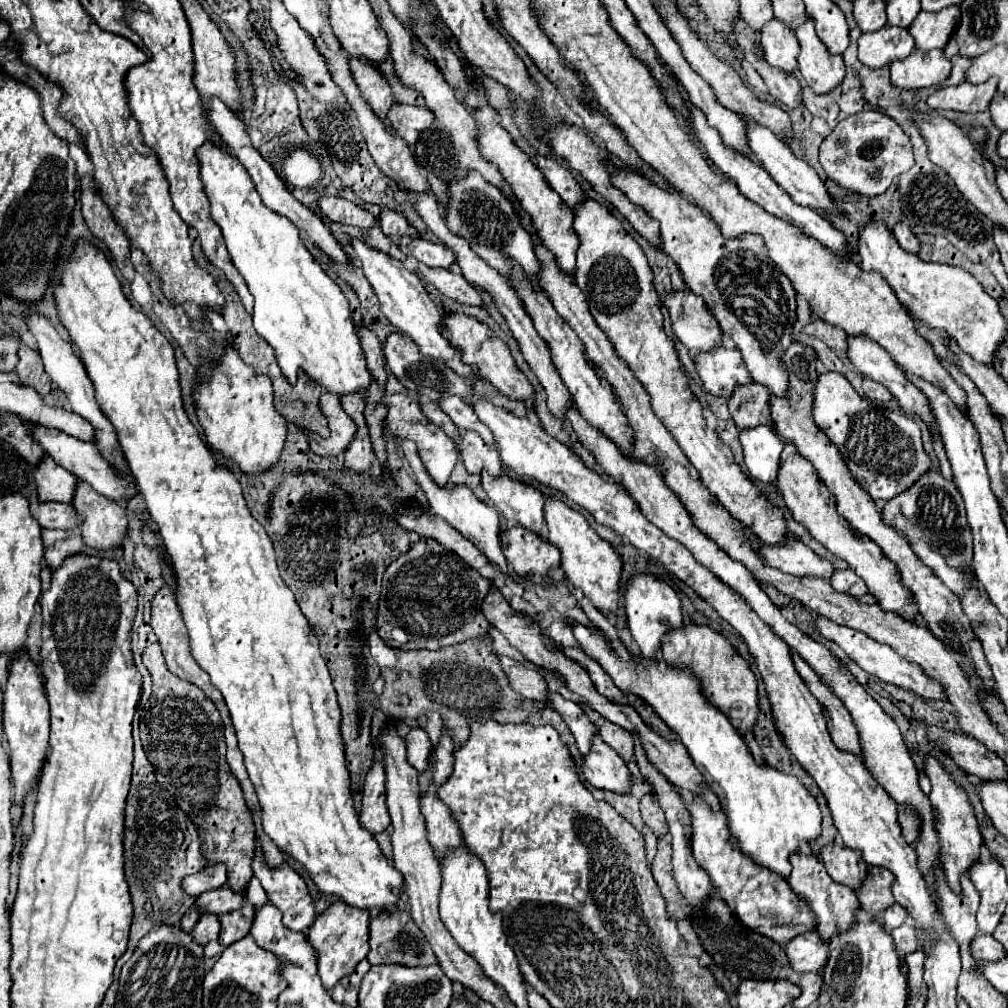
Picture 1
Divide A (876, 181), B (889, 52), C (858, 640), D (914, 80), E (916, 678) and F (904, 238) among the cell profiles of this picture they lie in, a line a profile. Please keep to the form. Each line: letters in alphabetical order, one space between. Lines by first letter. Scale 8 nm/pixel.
A
B
C E
D
F

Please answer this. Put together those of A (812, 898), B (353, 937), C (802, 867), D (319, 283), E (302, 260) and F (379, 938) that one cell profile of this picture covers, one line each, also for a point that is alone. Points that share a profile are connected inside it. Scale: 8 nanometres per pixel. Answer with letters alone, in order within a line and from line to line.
A C
B
D E
F

